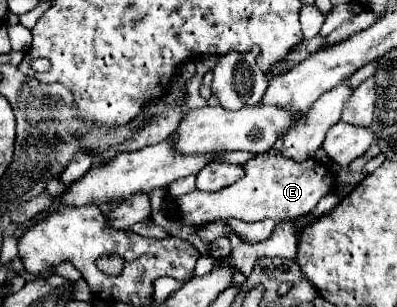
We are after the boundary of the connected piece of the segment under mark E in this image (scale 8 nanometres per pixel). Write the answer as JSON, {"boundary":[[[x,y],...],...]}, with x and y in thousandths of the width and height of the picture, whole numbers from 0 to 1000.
{"boundary":[[[688,495],[647,502],[642,515],[632,515],[627,528],[612,534],[612,573],[602,580],[602,593],[592,593],[592,599],[582,599],[582,606],[572,606],[562,619],[547,619],[537,632],[486,619],[486,625],[476,625],[466,638],[436,645],[431,651],[441,664],[436,710],[446,710],[456,730],[471,730],[471,736],[501,736],[501,730],[526,730],[526,723],[547,723],[547,730],[562,723],[567,730],[577,710],[592,710],[592,717],[607,717],[607,723],[652,723],[652,717],[668,717],[668,710],[683,710],[693,723],[718,723],[718,717],[738,717],[738,710],[778,697],[798,671],[809,638],[834,625],[834,586],[844,593],[844,580],[834,573],[829,541],[814,541],[798,521],[783,521],[783,515],[763,521],[763,528],[723,521],[703,495],[698,502],[688,502]]]}

